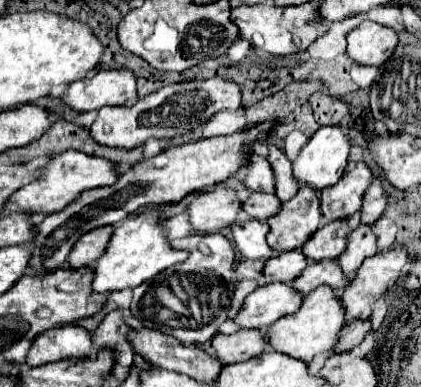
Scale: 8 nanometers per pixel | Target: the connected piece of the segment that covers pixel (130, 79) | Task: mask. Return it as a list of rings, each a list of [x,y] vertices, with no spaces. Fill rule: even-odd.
[[[101,69],[91,79],[71,83],[61,99],[77,111],[93,111],[105,105],[131,105],[137,101],[137,77],[131,69]]]

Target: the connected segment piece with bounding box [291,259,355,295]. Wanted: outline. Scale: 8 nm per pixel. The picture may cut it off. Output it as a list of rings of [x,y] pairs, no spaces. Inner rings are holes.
[[[323,259],[319,263],[313,263],[311,267],[307,267],[291,285],[307,295],[309,291],[317,289],[319,285],[331,285],[333,289],[345,289],[351,281],[355,279],[355,273],[349,273],[345,275],[343,269],[339,267],[337,259]]]

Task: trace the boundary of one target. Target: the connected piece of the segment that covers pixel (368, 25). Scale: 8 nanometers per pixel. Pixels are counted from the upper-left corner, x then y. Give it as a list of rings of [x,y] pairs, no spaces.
[[[363,21],[347,35],[347,53],[359,65],[383,65],[399,45],[399,33],[375,21]]]

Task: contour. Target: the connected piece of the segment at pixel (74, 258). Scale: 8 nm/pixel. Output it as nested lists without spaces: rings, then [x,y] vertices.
[[[99,227],[99,229],[91,229],[87,231],[71,249],[69,255],[69,265],[73,269],[79,267],[89,267],[93,265],[99,257],[103,257],[109,241],[111,241],[111,233],[113,227]]]

